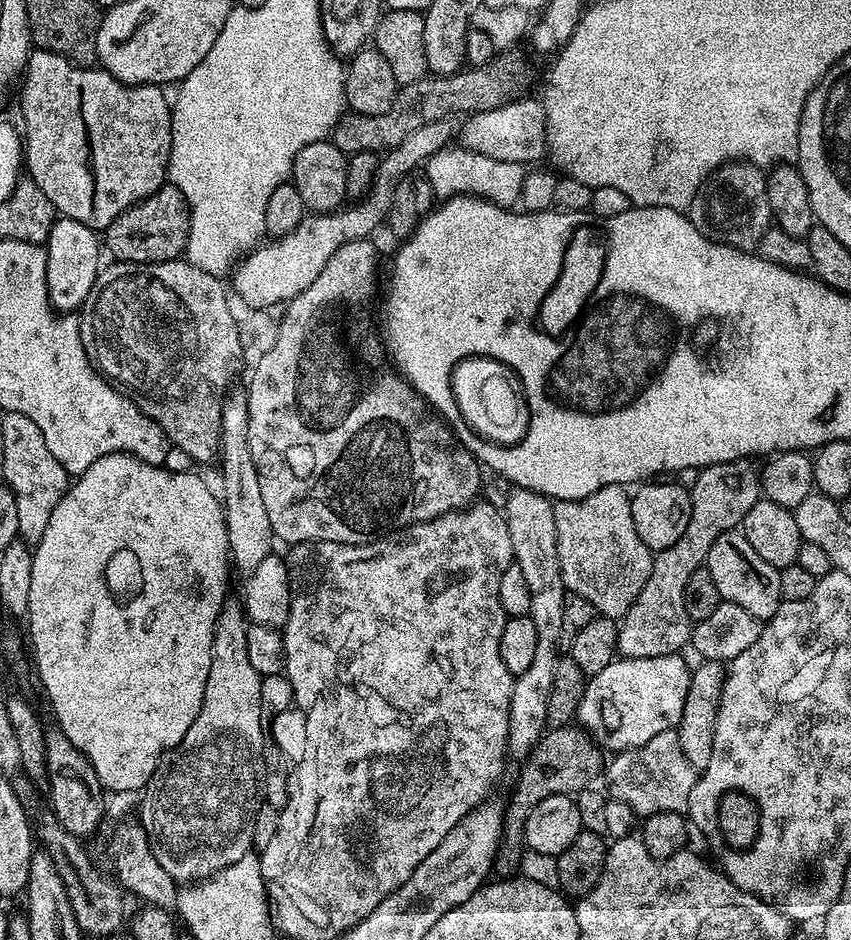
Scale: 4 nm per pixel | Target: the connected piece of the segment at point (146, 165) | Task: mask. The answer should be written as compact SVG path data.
M43 50L33 51L29 56L28 67L25 68L22 77L23 84L24 89L20 92L20 112L24 115L22 139L26 157L26 172L38 186L38 190L42 190L42 194L46 194L46 198L50 198L53 208L61 217L77 220L91 228L103 230L110 226L110 222L117 220L127 208L134 206L140 200L145 200L147 196L164 187L168 174L170 146L172 145L172 105L169 97L164 97L165 89L163 87L154 84L124 84L99 66L82 68L71 64L69 60L58 54Z

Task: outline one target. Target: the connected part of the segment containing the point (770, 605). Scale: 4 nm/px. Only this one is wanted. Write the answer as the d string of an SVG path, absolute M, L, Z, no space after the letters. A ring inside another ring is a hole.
M733 530L722 534L714 546L710 546L710 554L706 561L710 570L710 578L714 578L714 586L718 586L721 601L729 600L734 606L742 606L749 614L754 614L761 622L771 618L782 603L780 598L780 569L770 566L746 542L743 531Z

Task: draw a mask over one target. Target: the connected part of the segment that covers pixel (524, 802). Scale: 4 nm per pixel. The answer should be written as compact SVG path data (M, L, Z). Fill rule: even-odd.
M565 726L563 728L553 728L545 731L540 737L540 741L532 748L531 754L523 759L524 766L520 770L520 774L516 778L516 785L512 788L512 797L509 798L508 804L504 809L504 835L500 841L500 848L496 851L496 863L494 872L497 877L508 878L519 869L520 859L526 851L524 843L524 823L526 818L530 818L530 810L534 810L534 806L538 806L538 802L542 802L551 796L559 796L561 794L575 794L581 792L593 783L592 780L596 775L601 775L602 769L606 764L606 756L599 744L579 726Z

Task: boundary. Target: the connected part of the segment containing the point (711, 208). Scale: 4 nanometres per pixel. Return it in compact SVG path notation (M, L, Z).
M729 162L715 168L694 194L686 215L706 238L732 248L755 249L773 223L765 169L747 162Z

